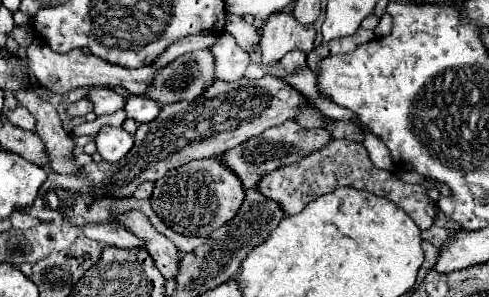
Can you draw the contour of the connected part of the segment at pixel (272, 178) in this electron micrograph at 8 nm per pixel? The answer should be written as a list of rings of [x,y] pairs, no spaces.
[[[331,140],[327,146],[323,146],[323,150],[315,150],[315,154],[307,154],[307,158],[303,158],[291,166],[283,166],[283,170],[273,170],[255,188],[265,198],[279,202],[281,210],[291,216],[291,214],[297,214],[299,210],[303,210],[307,206],[307,202],[311,202],[311,198],[319,198],[341,186],[369,190],[371,194],[393,200],[401,210],[405,210],[417,222],[419,230],[429,230],[439,212],[437,202],[433,202],[429,198],[427,188],[423,184],[405,184],[393,172],[379,170],[369,160],[365,146],[361,142],[353,142],[353,140]]]

